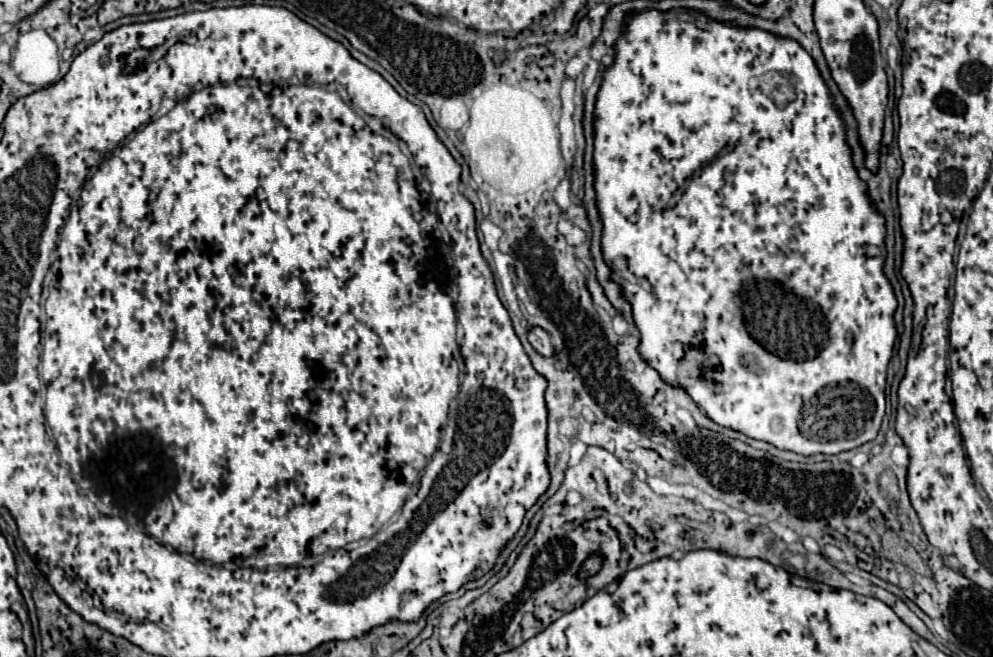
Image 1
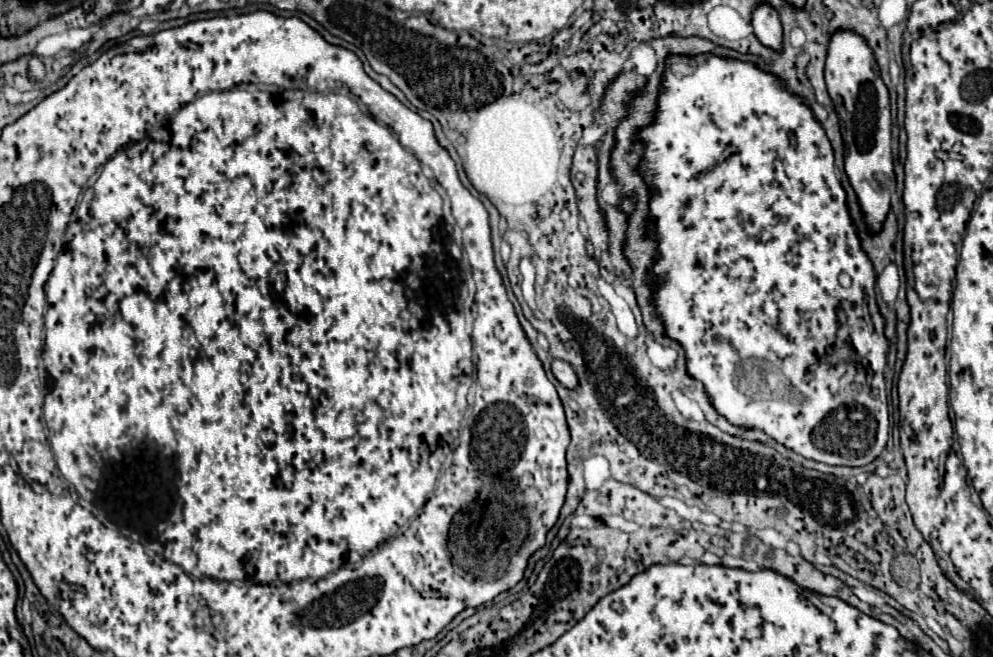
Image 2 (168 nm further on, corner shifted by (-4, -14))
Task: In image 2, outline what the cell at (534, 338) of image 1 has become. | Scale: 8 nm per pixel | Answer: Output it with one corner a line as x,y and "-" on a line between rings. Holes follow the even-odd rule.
555,358
555,360
551,362
551,372
553,372
553,376
555,376
565,388
575,388
575,386
577,386
577,376
575,376
573,368
571,368
567,362

